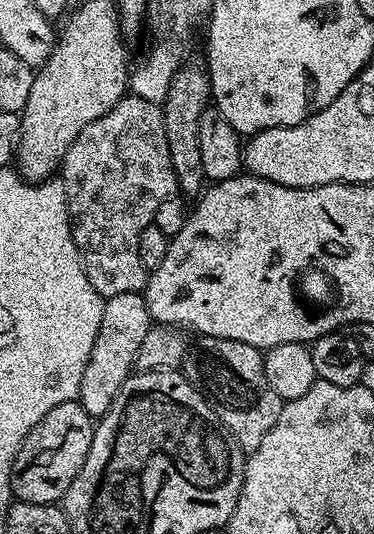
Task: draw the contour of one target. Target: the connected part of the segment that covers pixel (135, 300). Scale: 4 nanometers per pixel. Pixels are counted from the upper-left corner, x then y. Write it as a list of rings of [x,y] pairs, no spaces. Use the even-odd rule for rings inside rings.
[[[139,292],[114,294],[104,301],[102,326],[98,326],[98,338],[94,338],[94,350],[86,362],[86,371],[82,374],[79,401],[91,416],[105,416],[122,386],[133,375],[136,365],[136,353],[142,346],[142,340],[154,325],[152,315],[143,295]]]

